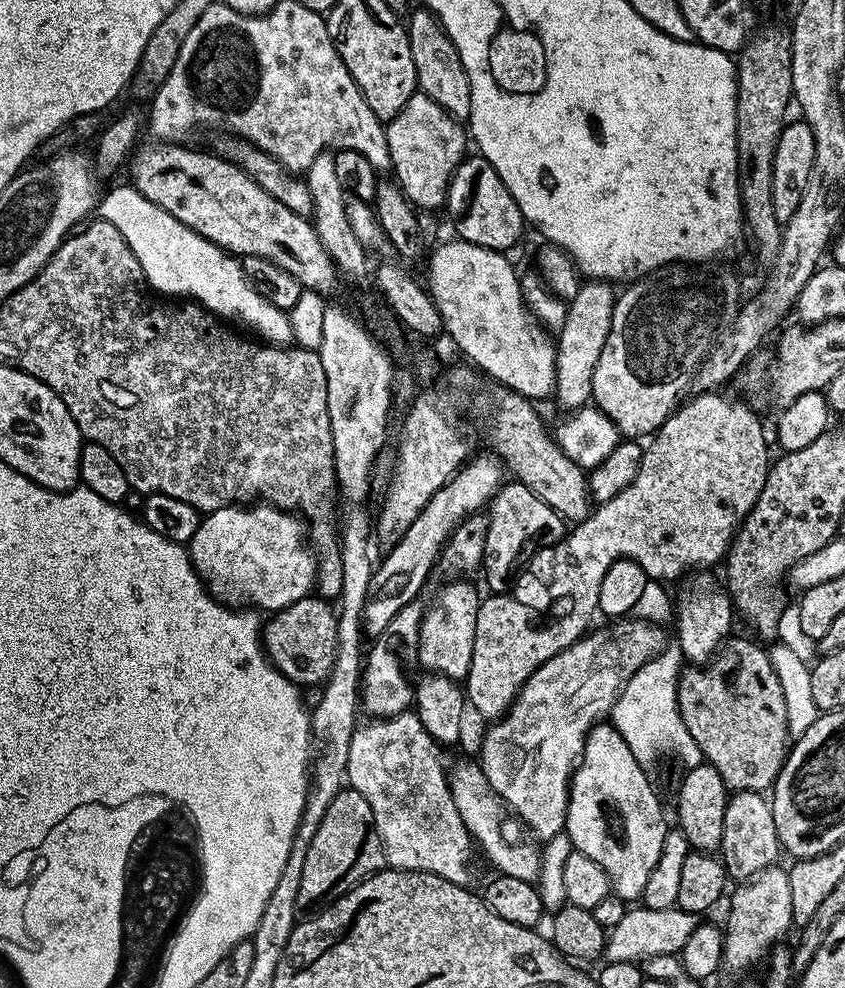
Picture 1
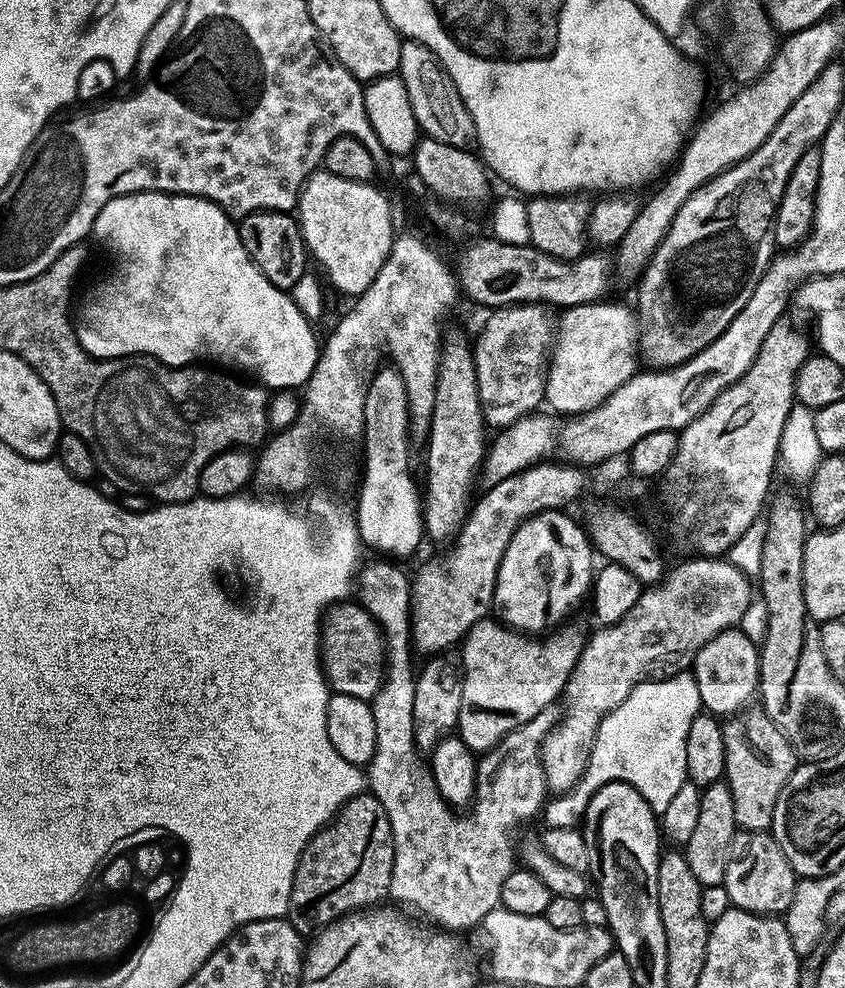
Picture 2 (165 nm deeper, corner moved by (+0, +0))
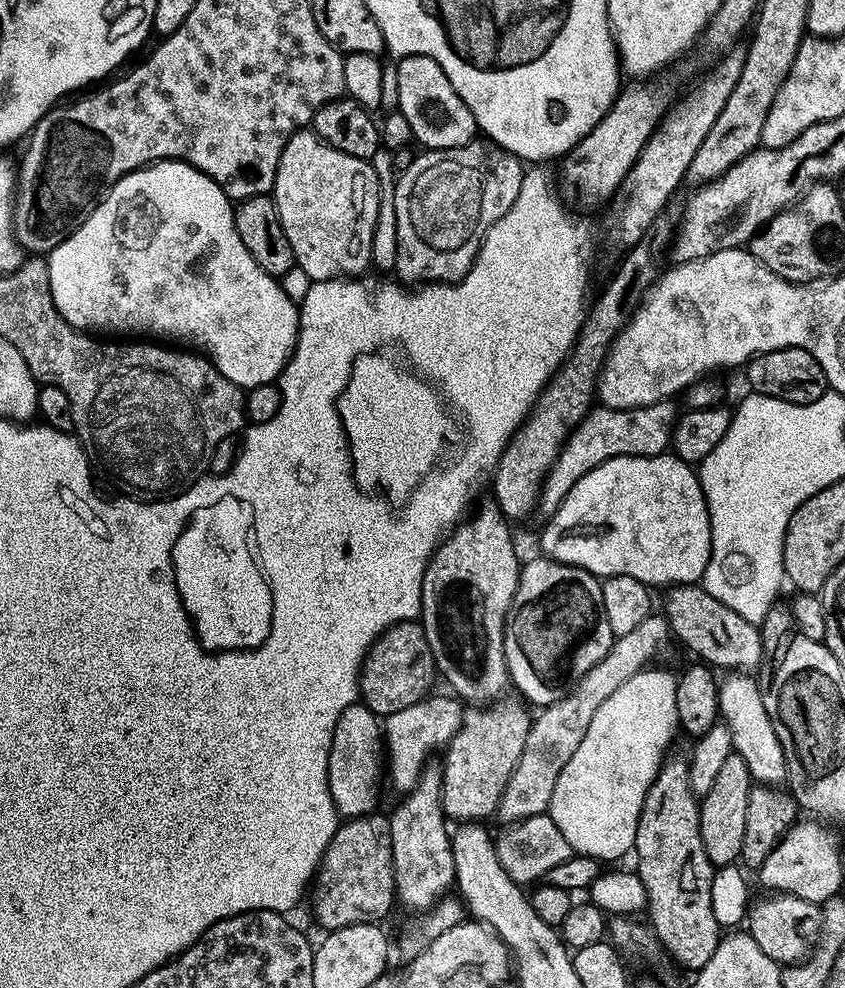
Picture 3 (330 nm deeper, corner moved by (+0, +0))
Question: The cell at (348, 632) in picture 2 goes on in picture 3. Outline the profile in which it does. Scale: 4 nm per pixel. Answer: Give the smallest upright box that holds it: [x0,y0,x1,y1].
[359,624,438,718]

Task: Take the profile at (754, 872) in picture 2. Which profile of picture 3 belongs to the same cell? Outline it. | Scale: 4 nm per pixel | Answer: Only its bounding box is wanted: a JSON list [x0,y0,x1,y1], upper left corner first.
[746,894,821,966]

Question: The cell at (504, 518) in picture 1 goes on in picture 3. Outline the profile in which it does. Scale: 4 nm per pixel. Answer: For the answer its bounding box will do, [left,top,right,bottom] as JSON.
[504,559,614,706]

